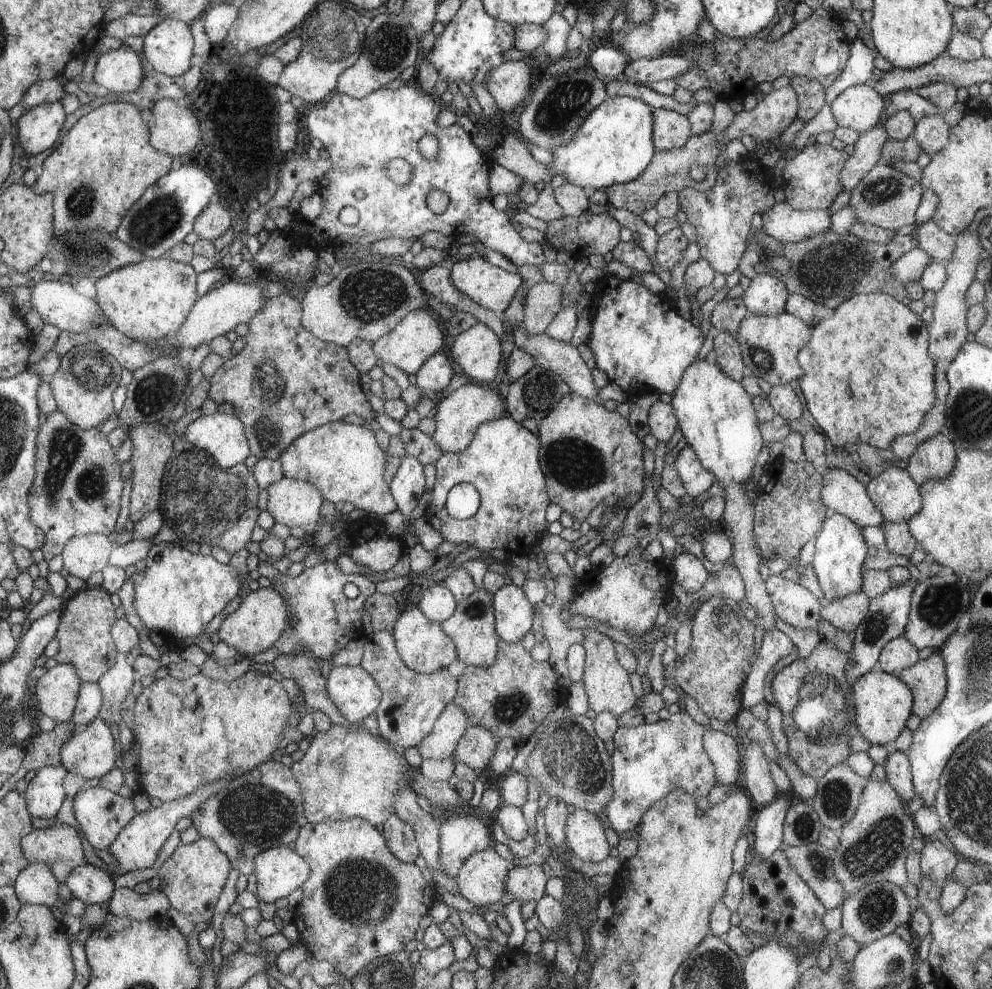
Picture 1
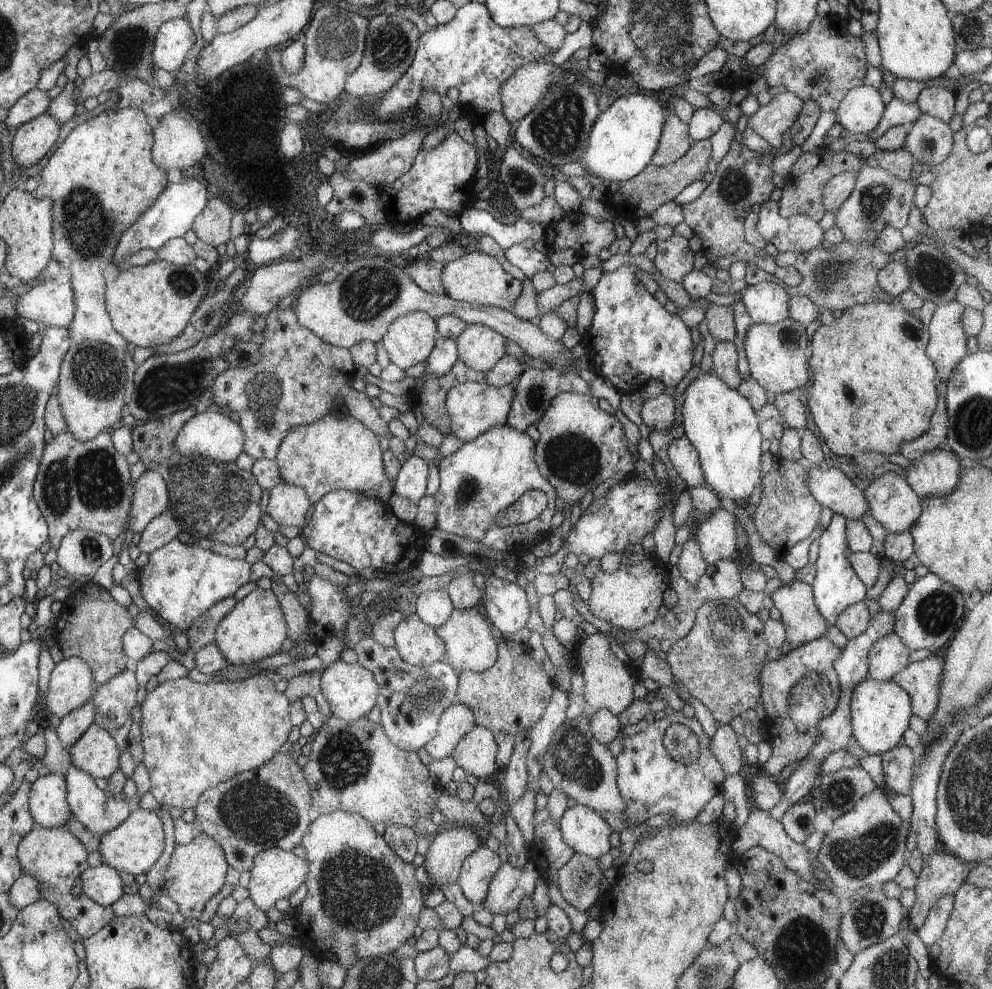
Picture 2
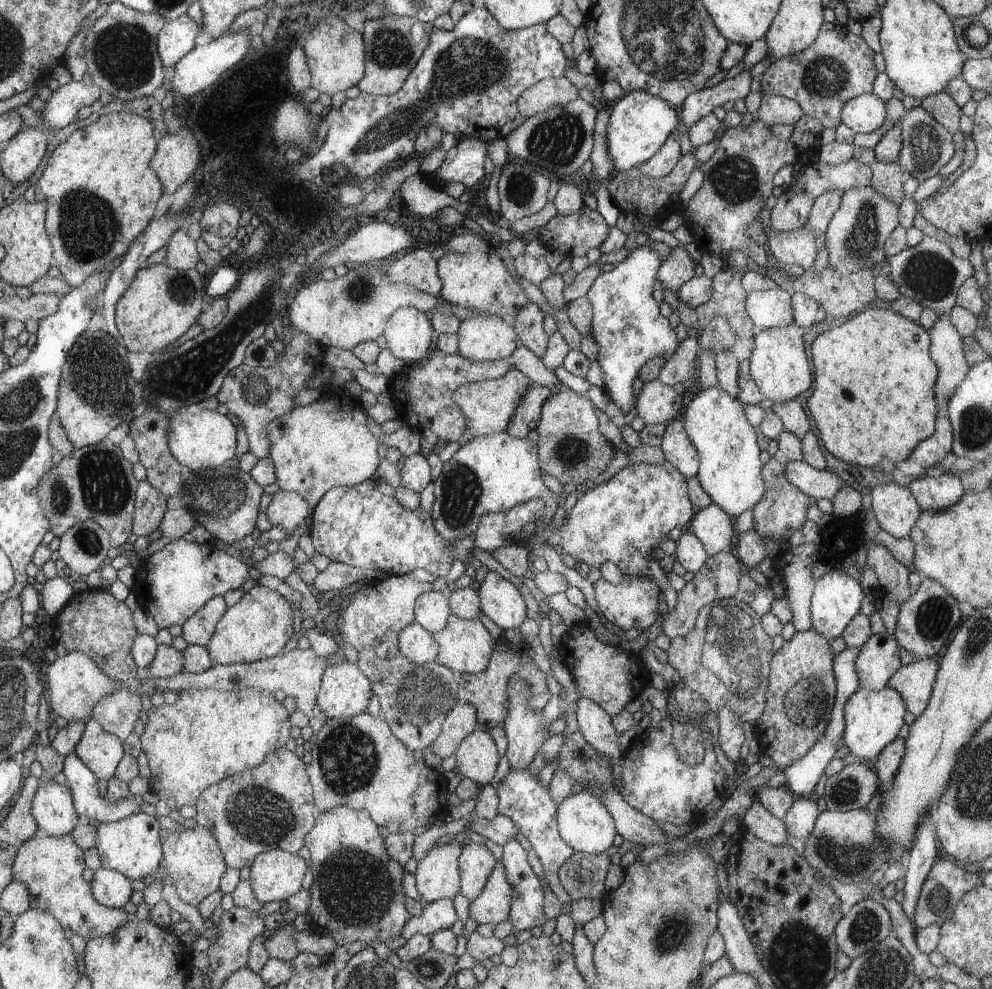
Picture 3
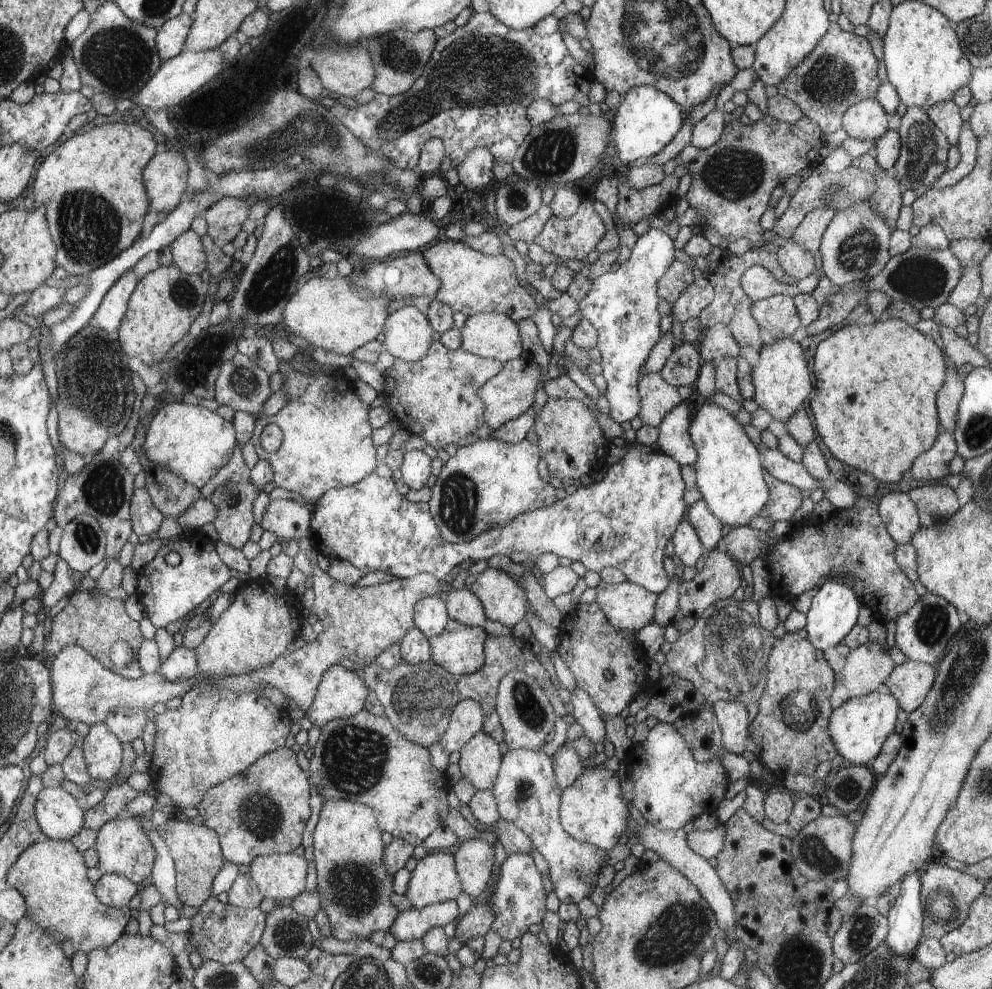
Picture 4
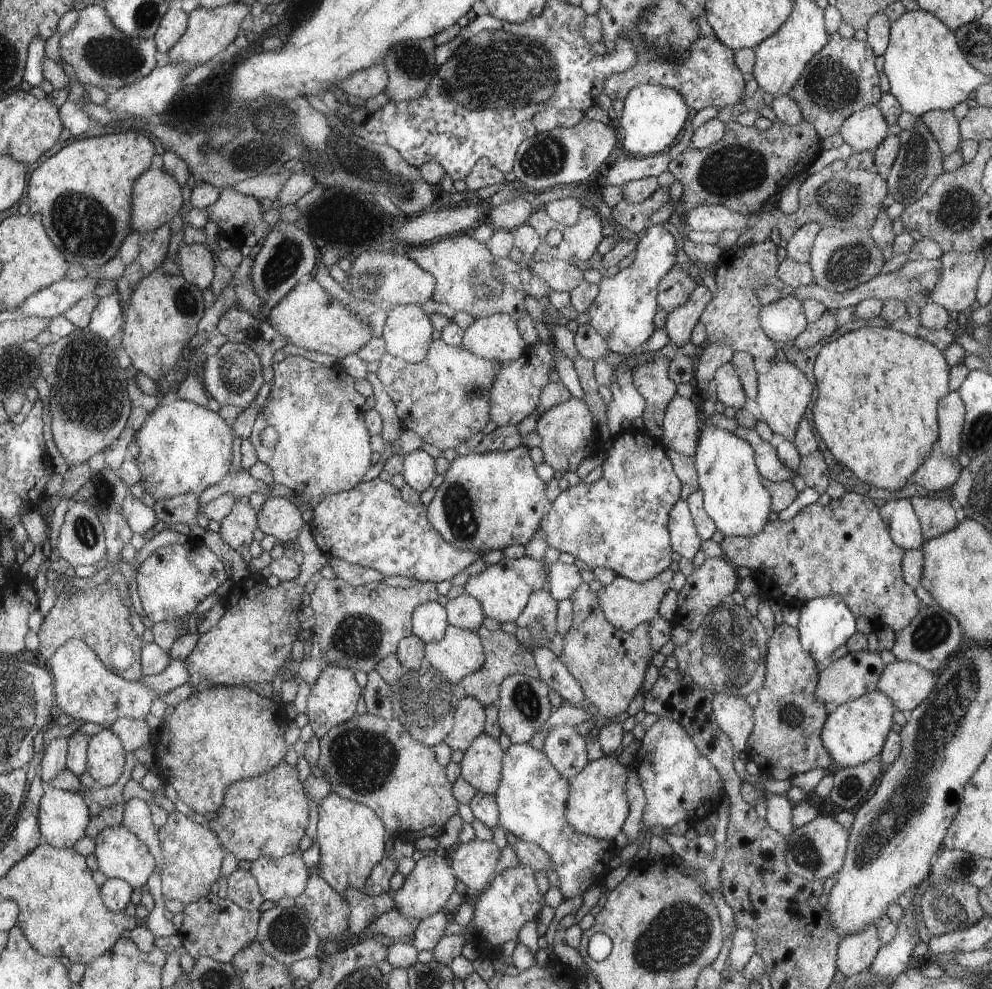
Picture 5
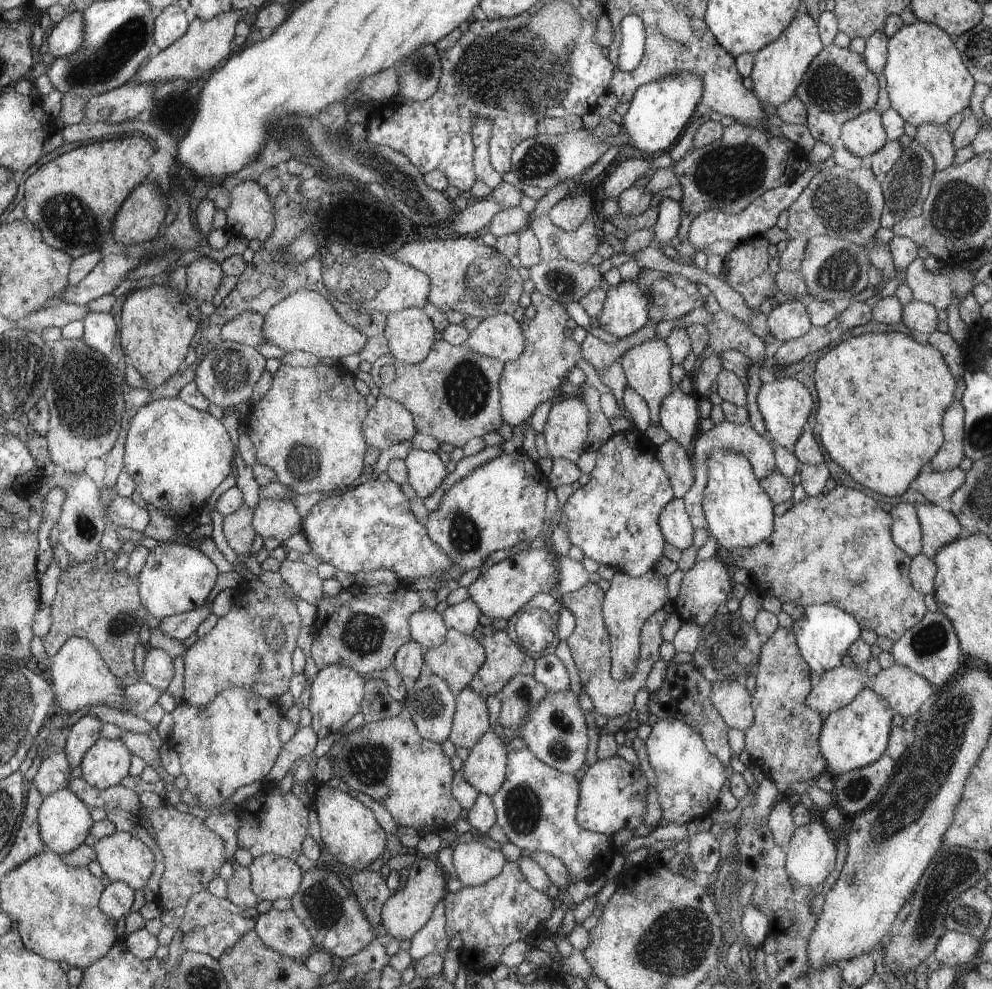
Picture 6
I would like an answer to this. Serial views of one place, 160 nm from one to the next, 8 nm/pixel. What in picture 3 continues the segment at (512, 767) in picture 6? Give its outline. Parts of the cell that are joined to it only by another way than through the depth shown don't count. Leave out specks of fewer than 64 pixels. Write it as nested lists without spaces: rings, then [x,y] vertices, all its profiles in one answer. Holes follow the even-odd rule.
[[[530,767],[510,769],[508,775],[500,781],[497,788],[499,798],[498,812],[506,815],[517,829],[528,838],[528,844],[534,848],[546,872],[546,879],[552,892],[556,894],[562,906],[569,907],[573,897],[564,887],[560,879],[560,868],[576,852],[560,833],[560,824],[557,822],[557,809],[560,806],[550,794],[550,787],[543,786],[540,780],[530,772]]]

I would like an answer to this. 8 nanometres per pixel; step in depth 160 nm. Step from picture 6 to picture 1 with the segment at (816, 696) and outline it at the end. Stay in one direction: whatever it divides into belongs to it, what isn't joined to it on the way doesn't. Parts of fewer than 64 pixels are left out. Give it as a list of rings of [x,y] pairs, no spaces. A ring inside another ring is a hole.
[[[904,635],[893,638],[882,648],[876,667],[873,670],[886,672],[898,678],[902,670],[914,666],[920,660],[918,648],[910,644]]]

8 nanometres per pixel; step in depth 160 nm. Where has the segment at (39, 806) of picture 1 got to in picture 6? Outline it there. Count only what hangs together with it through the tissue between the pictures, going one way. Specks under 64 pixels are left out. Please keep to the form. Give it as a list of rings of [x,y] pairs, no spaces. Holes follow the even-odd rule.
[[[66,788],[45,797],[39,808],[38,824],[40,838],[45,839],[49,851],[57,855],[65,855],[84,843],[92,828],[92,818],[86,803],[82,802],[82,799],[78,800],[77,795]]]

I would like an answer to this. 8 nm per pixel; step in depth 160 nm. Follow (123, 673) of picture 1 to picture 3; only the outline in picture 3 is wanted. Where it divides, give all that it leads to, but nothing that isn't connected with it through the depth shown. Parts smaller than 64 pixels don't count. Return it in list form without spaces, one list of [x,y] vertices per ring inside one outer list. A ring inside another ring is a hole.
[[[122,688],[103,698],[94,708],[91,718],[95,718],[106,731],[117,735],[123,741],[132,734],[136,720],[142,709],[141,696],[134,690]]]

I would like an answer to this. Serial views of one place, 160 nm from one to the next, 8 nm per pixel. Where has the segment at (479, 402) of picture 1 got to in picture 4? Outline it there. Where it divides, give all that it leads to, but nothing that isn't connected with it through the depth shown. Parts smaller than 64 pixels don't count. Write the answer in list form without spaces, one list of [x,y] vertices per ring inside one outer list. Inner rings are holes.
[[[519,357],[515,361],[506,362],[504,369],[497,377],[481,386],[480,396],[482,402],[486,404],[486,424],[492,431],[501,429],[506,422],[522,417],[522,414],[526,413],[534,402],[534,392],[536,392],[536,386],[540,384],[542,374],[544,372],[536,362],[528,362]]]

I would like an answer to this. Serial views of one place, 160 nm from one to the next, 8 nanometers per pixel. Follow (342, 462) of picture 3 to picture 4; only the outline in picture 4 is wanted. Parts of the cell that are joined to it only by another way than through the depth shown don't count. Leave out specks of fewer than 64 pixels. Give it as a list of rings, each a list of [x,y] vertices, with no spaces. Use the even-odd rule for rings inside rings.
[[[289,361],[281,362],[278,372],[286,379],[281,392],[288,396],[288,404],[274,416],[257,417],[255,430],[250,440],[256,449],[258,458],[266,460],[272,466],[273,481],[276,485],[295,494],[298,492],[307,504],[313,500],[316,502],[331,489],[357,485],[358,482],[368,477],[370,472],[374,472],[378,464],[376,464],[373,429],[370,425],[371,406],[362,402],[362,394],[358,394],[358,382],[352,382],[350,378],[342,378],[342,376],[331,376],[331,372],[326,376],[298,372],[292,368]],[[270,424],[277,425],[284,434],[282,444],[276,452],[266,452],[260,442],[263,429]]]

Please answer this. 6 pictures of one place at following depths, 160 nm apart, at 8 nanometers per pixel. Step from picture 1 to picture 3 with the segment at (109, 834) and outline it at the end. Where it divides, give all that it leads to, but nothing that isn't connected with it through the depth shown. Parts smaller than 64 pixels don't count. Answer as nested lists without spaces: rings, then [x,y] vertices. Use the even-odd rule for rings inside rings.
[[[76,753],[65,756],[63,774],[66,776],[67,786],[72,791],[78,814],[81,814],[85,821],[96,825],[113,823],[141,812],[144,802],[142,798],[135,797],[134,800],[121,798],[116,803],[101,798],[96,775]]]

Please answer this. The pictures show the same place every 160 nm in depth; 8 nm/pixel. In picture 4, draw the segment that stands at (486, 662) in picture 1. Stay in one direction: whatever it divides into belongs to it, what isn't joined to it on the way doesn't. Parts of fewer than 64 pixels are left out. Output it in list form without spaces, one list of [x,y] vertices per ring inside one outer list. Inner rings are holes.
[[[451,619],[445,633],[429,640],[433,648],[431,661],[458,678],[477,673],[485,665],[486,632]]]

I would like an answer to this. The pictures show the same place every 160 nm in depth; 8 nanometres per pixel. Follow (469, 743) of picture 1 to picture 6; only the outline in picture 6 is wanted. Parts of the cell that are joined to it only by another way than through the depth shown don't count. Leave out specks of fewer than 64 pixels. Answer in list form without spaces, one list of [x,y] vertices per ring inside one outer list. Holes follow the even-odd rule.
[[[490,730],[469,750],[462,766],[464,778],[479,793],[492,796],[508,780],[506,758],[504,742]]]

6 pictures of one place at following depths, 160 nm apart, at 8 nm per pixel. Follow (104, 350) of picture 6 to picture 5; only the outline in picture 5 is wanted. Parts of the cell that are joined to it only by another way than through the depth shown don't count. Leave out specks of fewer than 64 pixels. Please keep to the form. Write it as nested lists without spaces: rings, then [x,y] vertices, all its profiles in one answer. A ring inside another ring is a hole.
[[[115,292],[102,297],[98,301],[86,328],[92,334],[98,334],[98,338],[110,340],[124,326],[124,318],[122,317],[123,313],[120,308],[119,294]]]

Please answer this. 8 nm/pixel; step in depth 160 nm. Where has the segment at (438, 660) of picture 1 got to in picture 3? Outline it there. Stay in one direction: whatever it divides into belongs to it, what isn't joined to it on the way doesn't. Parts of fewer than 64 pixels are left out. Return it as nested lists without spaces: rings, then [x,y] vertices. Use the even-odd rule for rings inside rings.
[[[415,620],[399,632],[400,654],[418,665],[434,663],[440,652],[440,644],[434,635]]]

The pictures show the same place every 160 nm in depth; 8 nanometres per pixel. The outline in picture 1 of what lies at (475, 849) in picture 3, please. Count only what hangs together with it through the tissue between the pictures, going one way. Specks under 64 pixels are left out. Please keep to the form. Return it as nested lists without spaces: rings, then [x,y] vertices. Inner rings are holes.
[[[492,846],[475,853],[455,879],[459,894],[478,908],[488,908],[502,898],[512,866],[512,861],[500,858]]]

